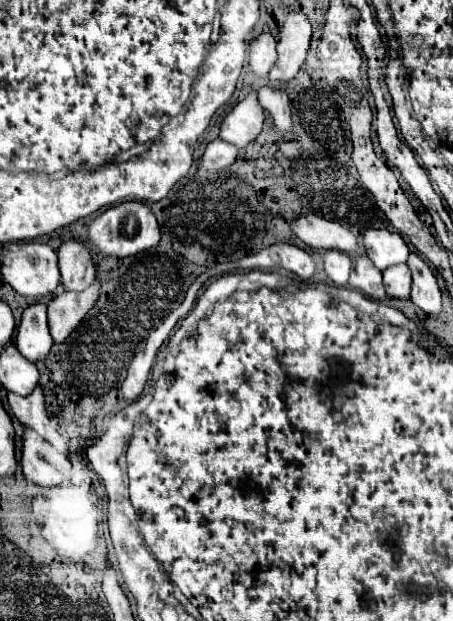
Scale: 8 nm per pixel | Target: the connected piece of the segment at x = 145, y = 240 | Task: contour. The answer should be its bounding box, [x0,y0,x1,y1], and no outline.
[89,201,161,257]

